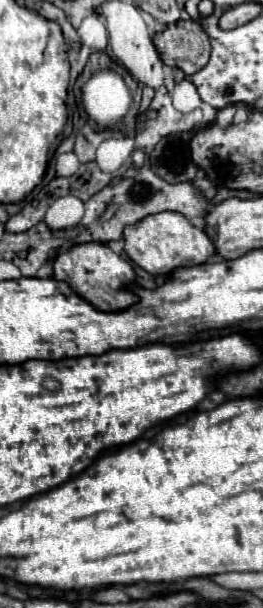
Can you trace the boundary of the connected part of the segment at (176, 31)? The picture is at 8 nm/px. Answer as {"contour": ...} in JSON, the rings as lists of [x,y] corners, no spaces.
{"contour":[[[193,20],[169,24],[163,32],[155,34],[153,44],[165,64],[181,68],[187,76],[199,72],[209,62],[209,38],[201,24]]]}

